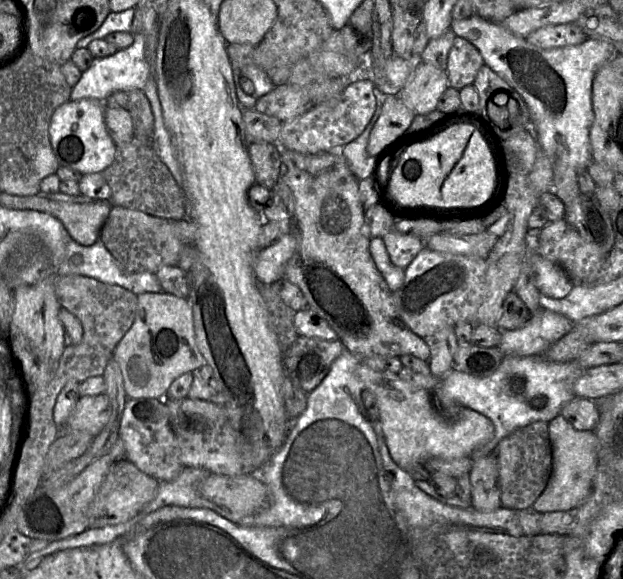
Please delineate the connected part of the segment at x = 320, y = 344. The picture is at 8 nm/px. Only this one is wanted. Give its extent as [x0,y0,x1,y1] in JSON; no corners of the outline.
[283,336,344,393]

